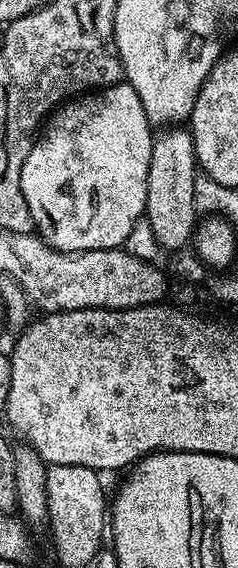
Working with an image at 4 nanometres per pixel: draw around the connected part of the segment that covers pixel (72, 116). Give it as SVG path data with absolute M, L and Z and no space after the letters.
M119 82L111 84L108 88L79 95L77 98L71 99L65 106L59 107L45 121L40 136L41 138L35 139L33 146L30 147L28 158L24 158L24 166L20 170L20 190L24 190L24 202L28 202L28 210L32 210L37 235L41 236L51 248L61 252L87 252L88 250L100 250L101 248L122 248L132 232L132 228L136 226L136 222L144 216L146 211L148 166L152 162L152 146L155 138L150 119L144 114L140 94L136 94L136 90L132 90L130 84Z

